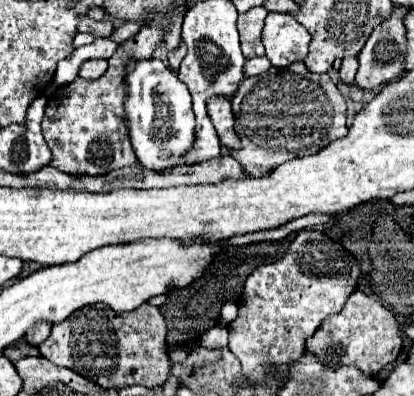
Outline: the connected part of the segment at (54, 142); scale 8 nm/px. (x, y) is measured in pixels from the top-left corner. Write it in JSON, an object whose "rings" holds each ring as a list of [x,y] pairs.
{"rings":[[[156,18],[150,26],[140,28],[132,40],[118,46],[116,54],[108,60],[108,70],[102,78],[76,78],[74,82],[60,86],[54,96],[50,96],[42,120],[44,140],[52,150],[50,166],[72,176],[102,176],[136,164],[136,154],[130,146],[130,134],[124,118],[126,66],[130,58],[152,58],[154,48],[164,40],[164,28],[166,20]]]}

